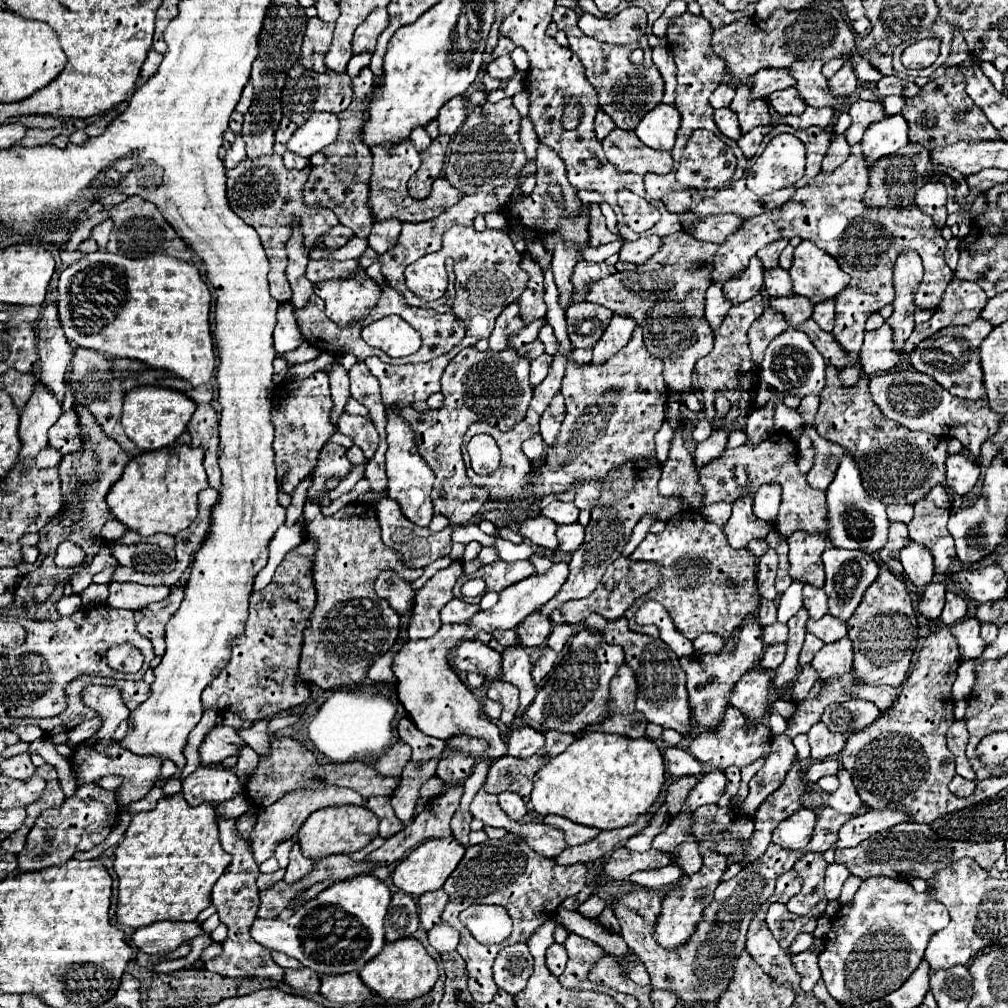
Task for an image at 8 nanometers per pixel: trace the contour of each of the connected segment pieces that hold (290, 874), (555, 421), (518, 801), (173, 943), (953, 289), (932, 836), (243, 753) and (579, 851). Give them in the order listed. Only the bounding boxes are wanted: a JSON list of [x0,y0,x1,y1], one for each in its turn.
[[283,843,313,883],[541,393,565,445],[499,791,527,821],[133,921,203,953],[903,277,987,355],[835,823,1005,881],[235,745,259,783],[553,801,663,865]]

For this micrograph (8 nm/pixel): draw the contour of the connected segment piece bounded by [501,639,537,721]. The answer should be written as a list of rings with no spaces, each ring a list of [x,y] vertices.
[[[519,639],[509,645],[509,649],[503,651],[503,673],[501,673],[501,679],[508,683],[513,683],[519,687],[519,711],[517,711],[517,719],[521,719],[523,711],[531,705],[533,697],[537,695],[537,685],[533,683],[531,679],[531,657],[521,651],[521,643]]]

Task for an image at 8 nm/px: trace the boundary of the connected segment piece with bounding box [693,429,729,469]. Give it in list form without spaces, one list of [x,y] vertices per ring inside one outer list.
[[[715,429],[709,435],[709,439],[705,439],[703,443],[697,443],[697,449],[693,453],[695,467],[701,469],[703,465],[721,457],[721,453],[727,449],[727,439],[729,439],[729,429]]]

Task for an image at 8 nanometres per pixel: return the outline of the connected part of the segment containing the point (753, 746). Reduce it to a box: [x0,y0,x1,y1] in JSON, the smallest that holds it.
[687,707,773,769]

